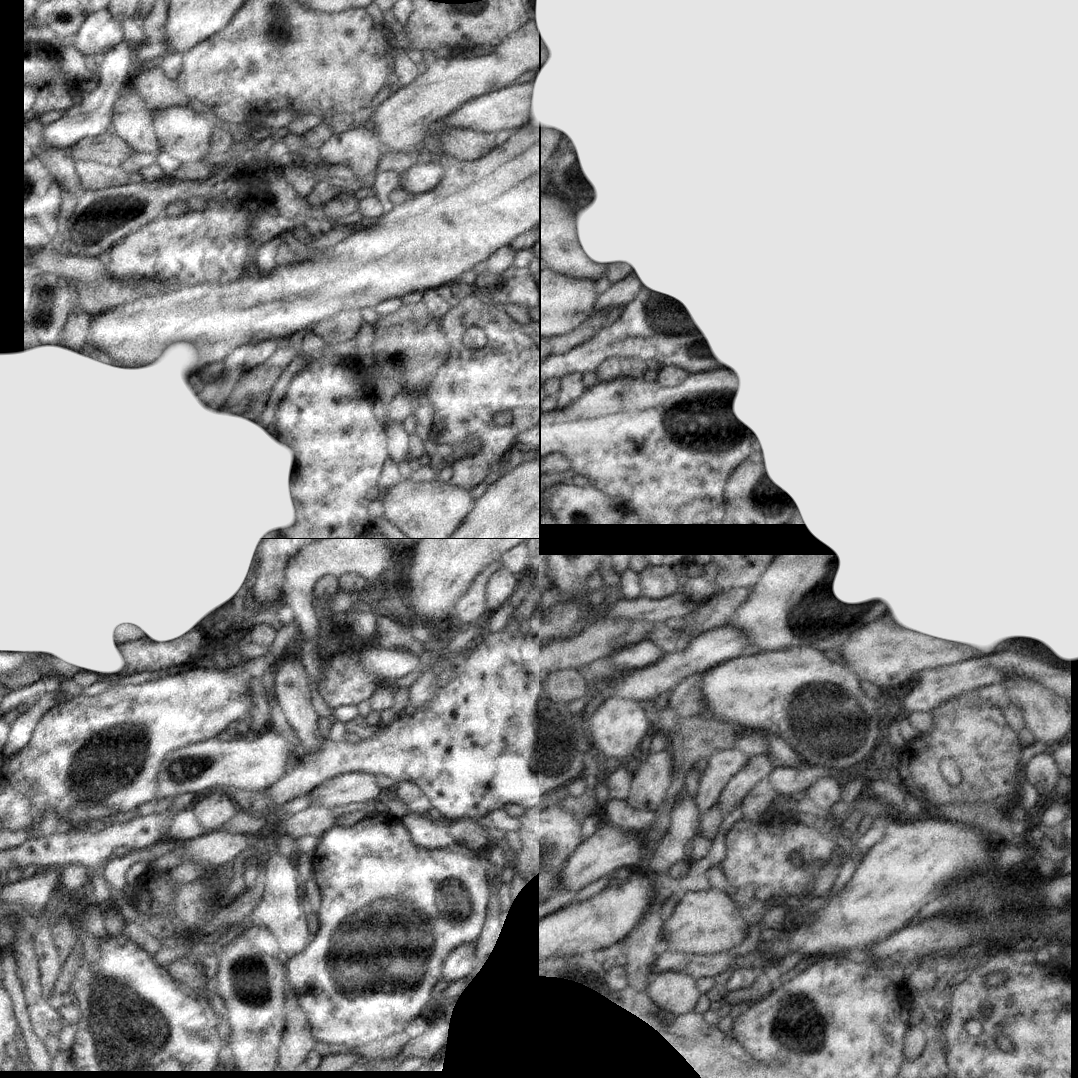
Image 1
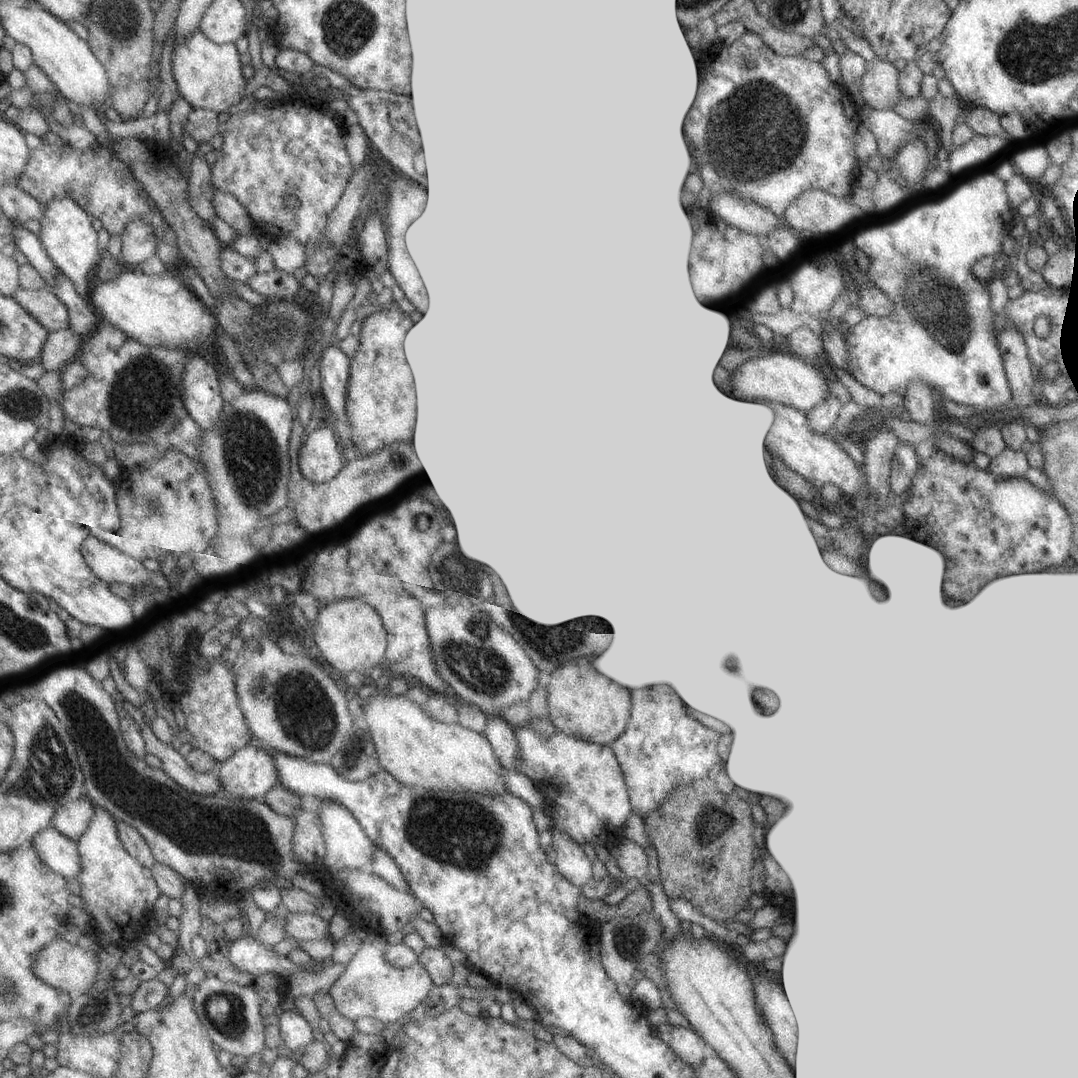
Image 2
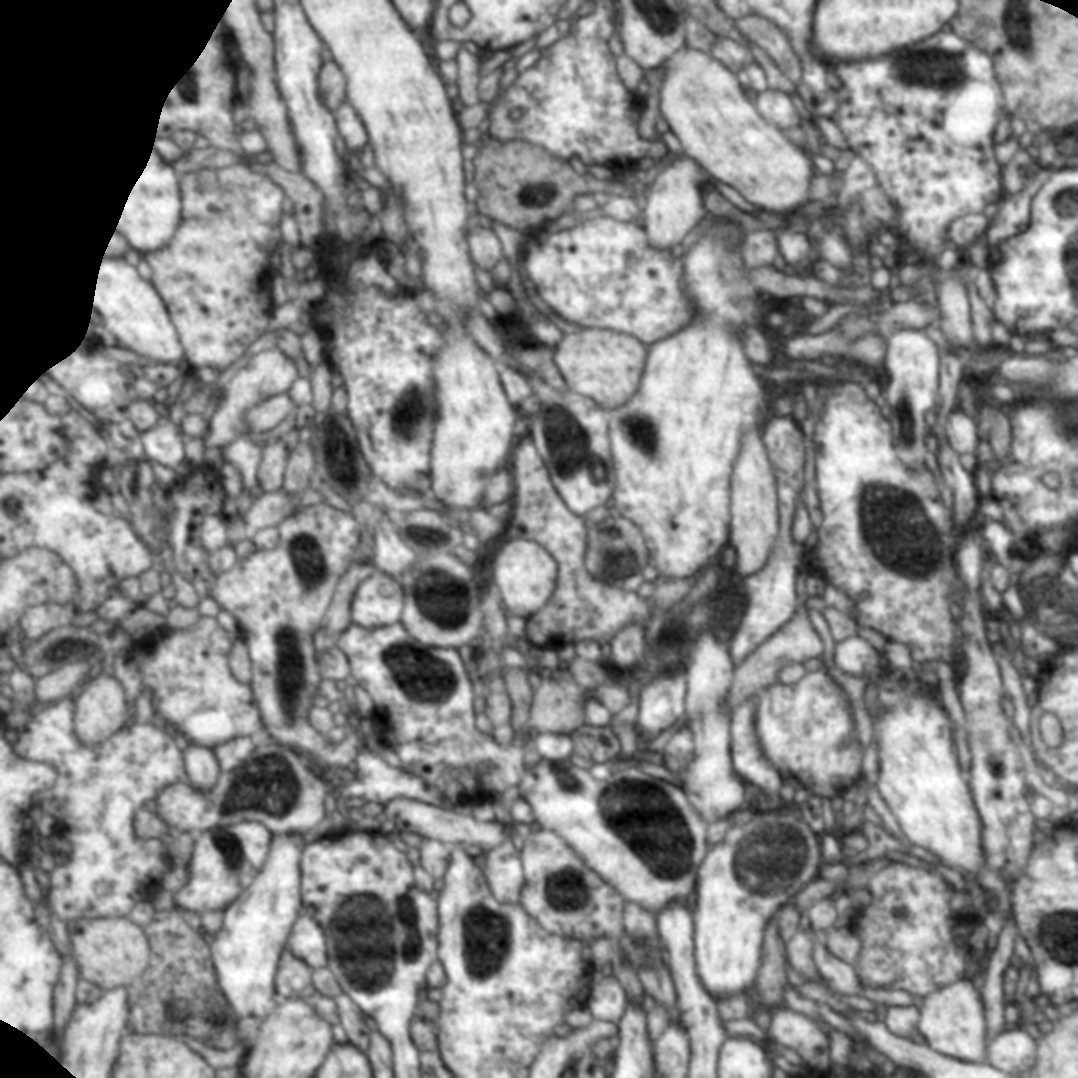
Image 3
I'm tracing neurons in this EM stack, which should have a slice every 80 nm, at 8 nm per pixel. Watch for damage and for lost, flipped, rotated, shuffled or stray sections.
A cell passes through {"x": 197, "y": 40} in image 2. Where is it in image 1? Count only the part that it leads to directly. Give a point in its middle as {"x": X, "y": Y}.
{"x": 704, "y": 922}

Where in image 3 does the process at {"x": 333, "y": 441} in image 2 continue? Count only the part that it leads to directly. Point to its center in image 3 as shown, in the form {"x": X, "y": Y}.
{"x": 678, "y": 752}

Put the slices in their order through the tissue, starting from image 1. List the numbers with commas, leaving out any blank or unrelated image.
1, 3, 2

